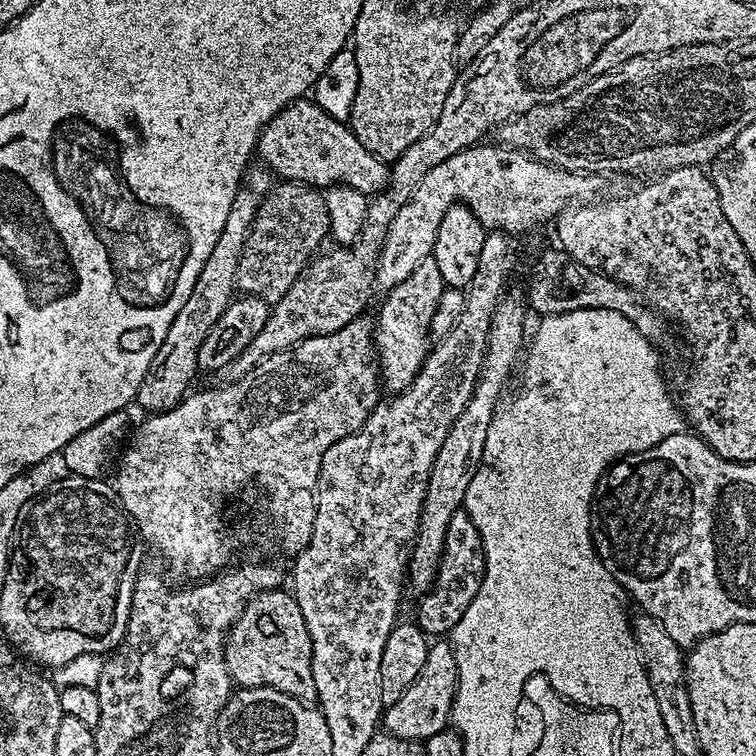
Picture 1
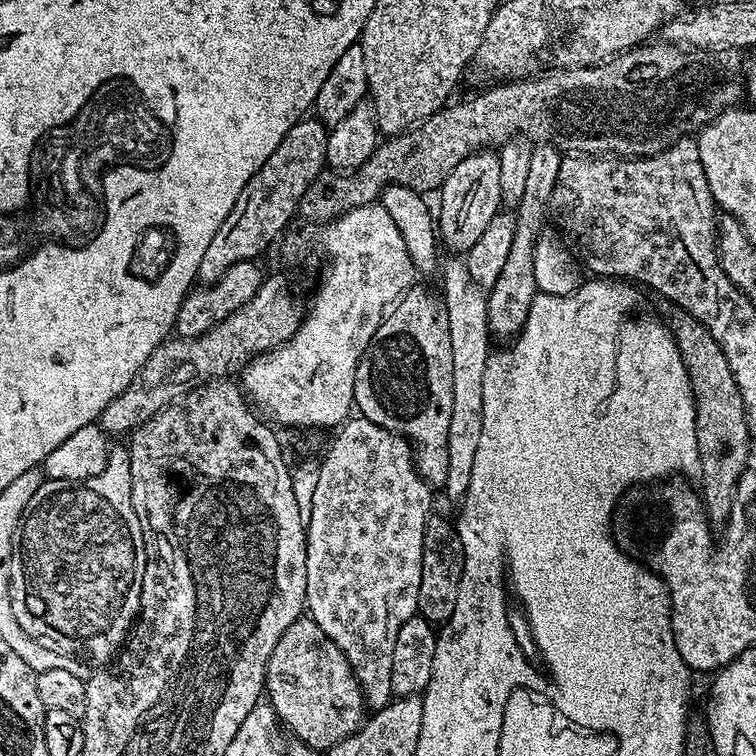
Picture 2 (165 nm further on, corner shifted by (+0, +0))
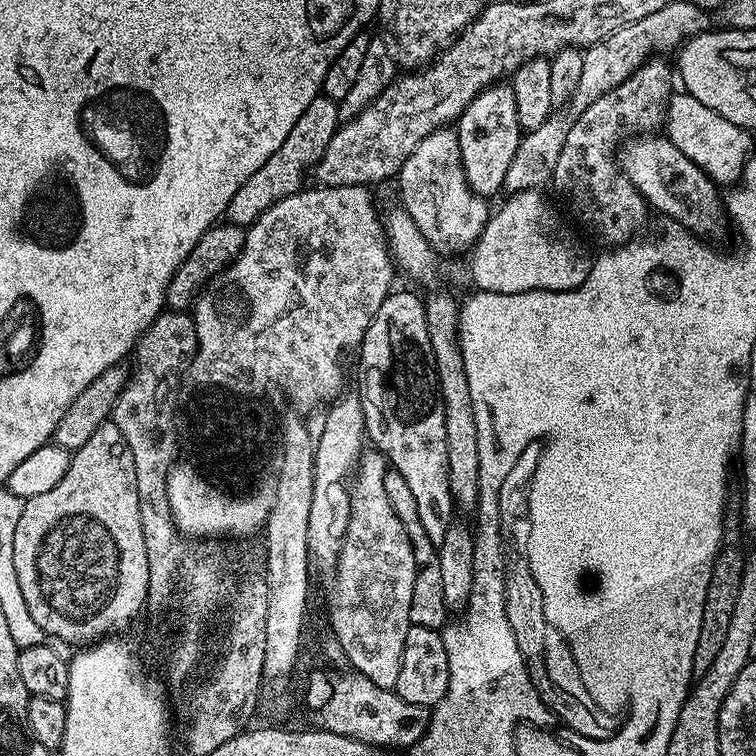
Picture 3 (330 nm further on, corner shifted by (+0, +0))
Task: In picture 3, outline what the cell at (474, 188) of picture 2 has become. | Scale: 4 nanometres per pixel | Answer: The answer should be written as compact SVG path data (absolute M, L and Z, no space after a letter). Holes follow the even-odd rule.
M497 82L479 92L474 102L464 108L454 131L462 150L466 182L480 196L492 198L496 191L504 188L506 170L510 170L510 162L514 162L522 135L511 83Z

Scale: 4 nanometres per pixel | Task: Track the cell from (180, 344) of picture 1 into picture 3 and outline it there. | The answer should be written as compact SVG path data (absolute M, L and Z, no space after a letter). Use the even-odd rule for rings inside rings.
M323 94L307 101L304 106L304 113L294 122L294 126L288 129L282 143L276 145L274 154L266 158L266 162L230 198L230 206L226 213L226 220L229 224L247 226L254 223L266 209L274 206L282 198L301 191L305 187L304 175L315 169L316 163L326 154L326 146L330 146L330 138L334 138L337 128L340 127L340 109L337 101L331 100Z

